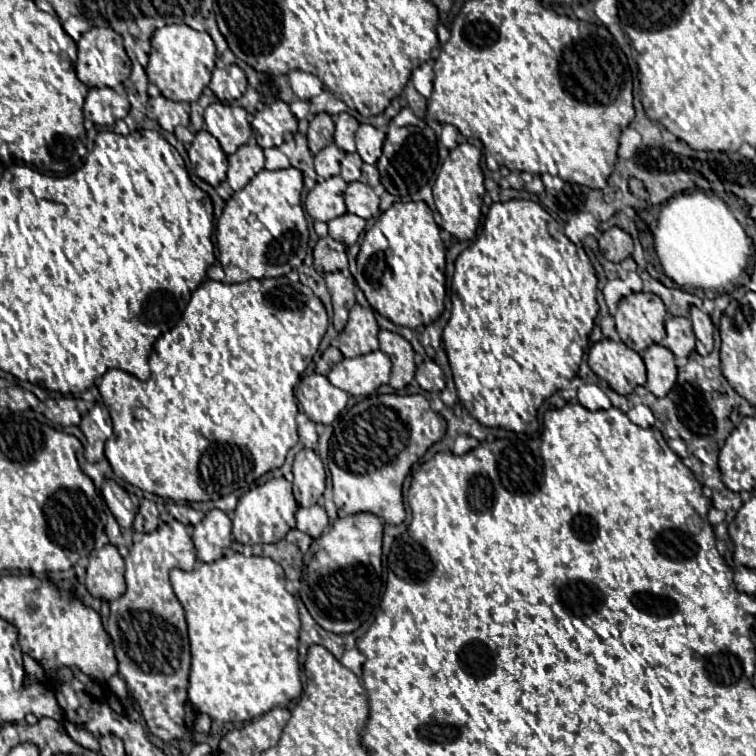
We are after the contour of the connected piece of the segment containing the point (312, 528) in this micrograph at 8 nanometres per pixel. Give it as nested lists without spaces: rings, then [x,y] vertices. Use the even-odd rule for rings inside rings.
[[[313,505],[313,507],[299,507],[295,513],[297,519],[297,529],[311,535],[313,539],[317,539],[319,535],[325,533],[325,529],[329,527],[327,521],[327,513],[323,507]]]

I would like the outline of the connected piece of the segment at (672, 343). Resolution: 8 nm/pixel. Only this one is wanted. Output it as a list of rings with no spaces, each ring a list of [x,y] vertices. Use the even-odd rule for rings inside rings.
[[[667,317],[665,321],[665,341],[661,341],[663,347],[671,349],[677,357],[687,357],[695,349],[695,333],[691,327],[691,321],[685,317]]]

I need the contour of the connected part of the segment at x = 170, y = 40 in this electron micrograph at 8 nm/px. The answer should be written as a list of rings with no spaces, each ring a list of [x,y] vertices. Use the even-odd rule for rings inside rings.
[[[185,23],[165,25],[151,35],[147,77],[171,101],[197,101],[211,81],[215,67],[215,45],[207,33],[199,33]]]

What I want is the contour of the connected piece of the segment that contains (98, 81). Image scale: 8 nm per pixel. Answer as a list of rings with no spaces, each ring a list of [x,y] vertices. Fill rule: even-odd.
[[[93,27],[81,35],[81,41],[77,41],[77,63],[75,73],[79,81],[83,81],[87,87],[117,87],[123,83],[131,73],[131,61],[123,47],[123,37],[115,33],[111,27]]]

